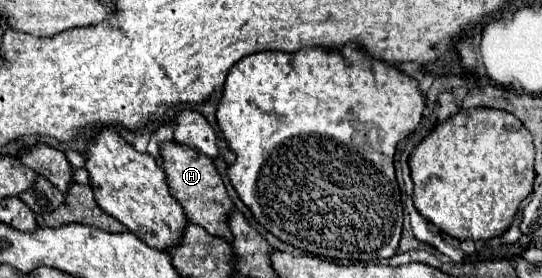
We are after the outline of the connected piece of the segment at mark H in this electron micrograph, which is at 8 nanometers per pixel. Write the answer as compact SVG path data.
M175 140L161 142L159 150L161 150L161 160L163 160L163 170L167 174L169 192L183 206L187 220L197 226L203 226L211 236L221 236L223 240L231 240L227 214L233 208L233 202L225 190L221 176L215 170L213 160L193 152L191 148L185 148L183 144L177 144Z

